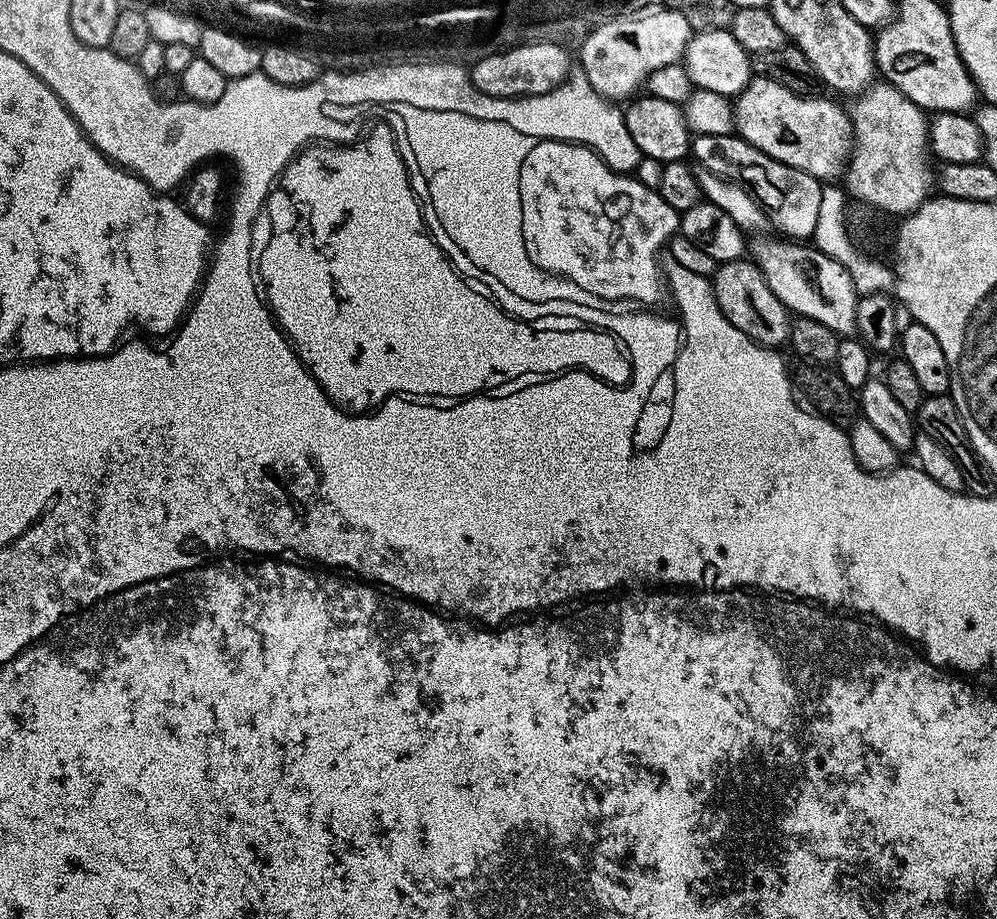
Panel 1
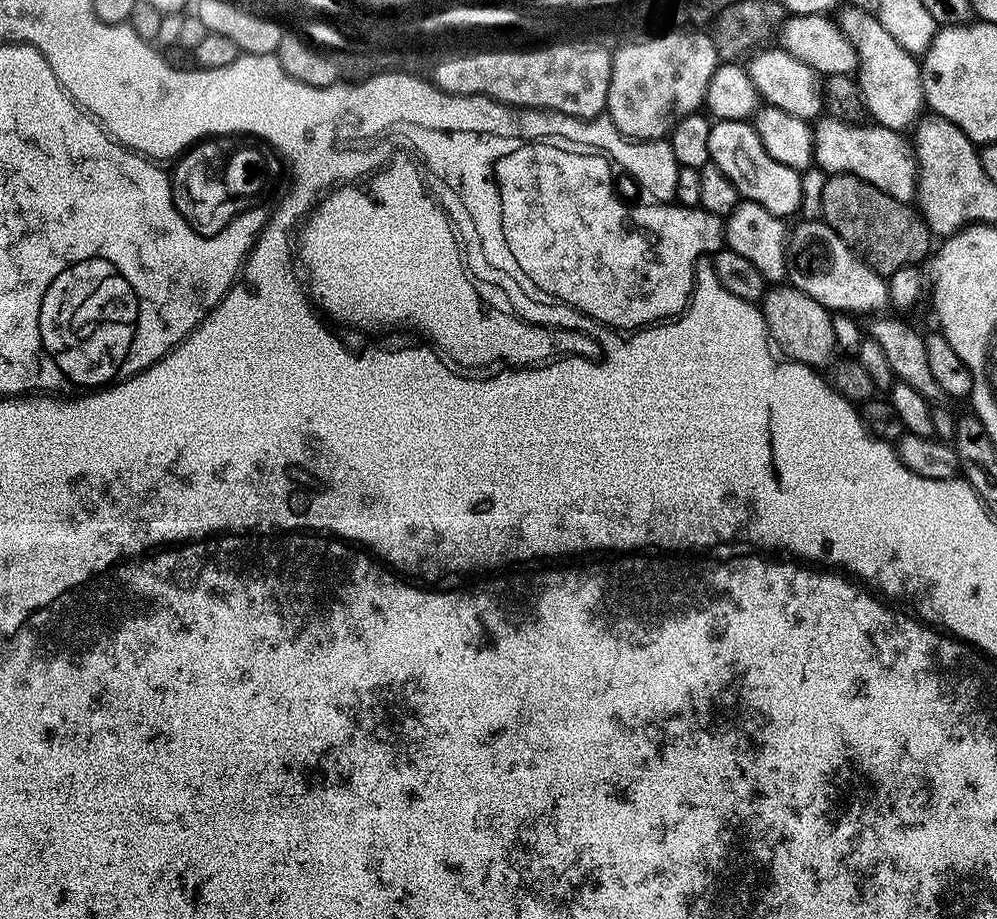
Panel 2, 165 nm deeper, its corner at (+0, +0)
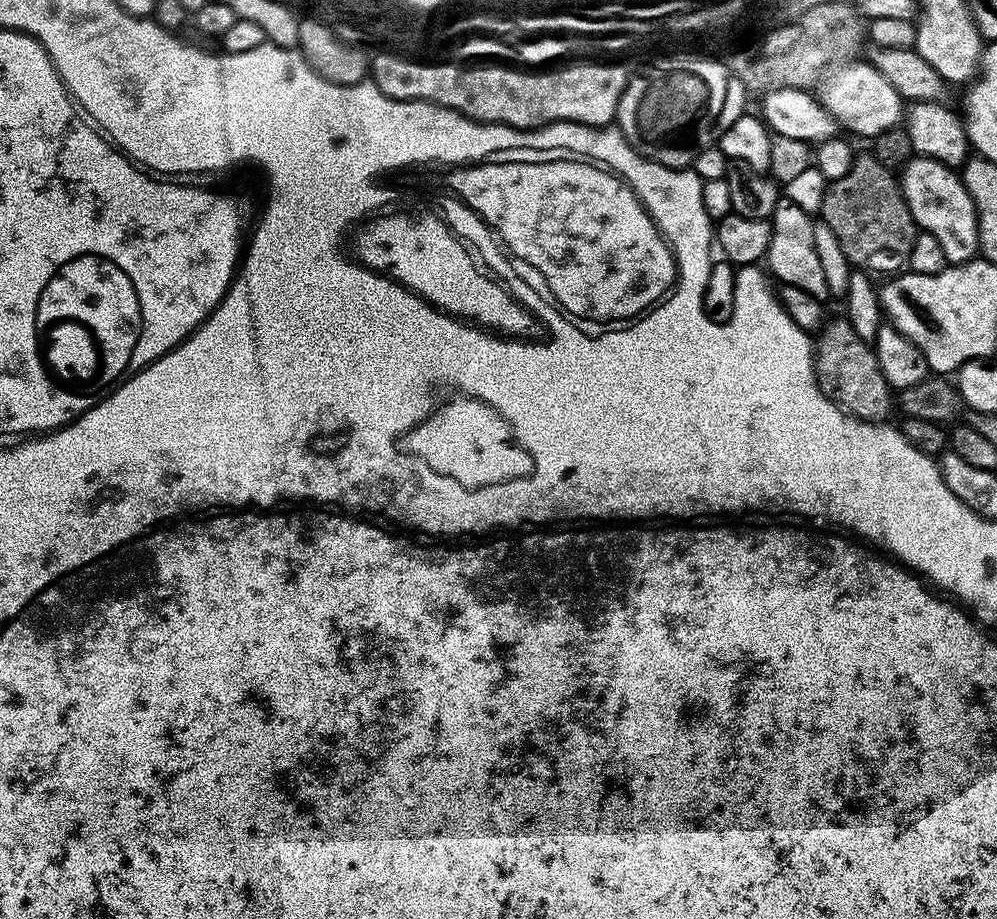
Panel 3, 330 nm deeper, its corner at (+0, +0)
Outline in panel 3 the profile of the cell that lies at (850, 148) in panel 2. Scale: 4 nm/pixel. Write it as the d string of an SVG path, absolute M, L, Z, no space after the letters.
M913 155L911 159L903 165L899 173L898 183L900 189L904 192L906 206L910 206L910 214L914 218L917 229L920 232L929 232L938 240L938 245L942 246L942 253L949 265L966 264L980 252L980 226L976 218L976 207L966 190L963 179L956 176L951 167L943 164L940 160L935 160L929 156Z

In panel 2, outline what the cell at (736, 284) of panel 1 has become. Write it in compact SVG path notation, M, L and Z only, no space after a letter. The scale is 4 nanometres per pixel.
M791 286L769 287L764 293L762 311L769 341L779 351L781 348L787 359L809 366L820 366L816 364L824 363L827 365L833 359L838 348L832 325L833 313L818 302L814 302L810 294Z

